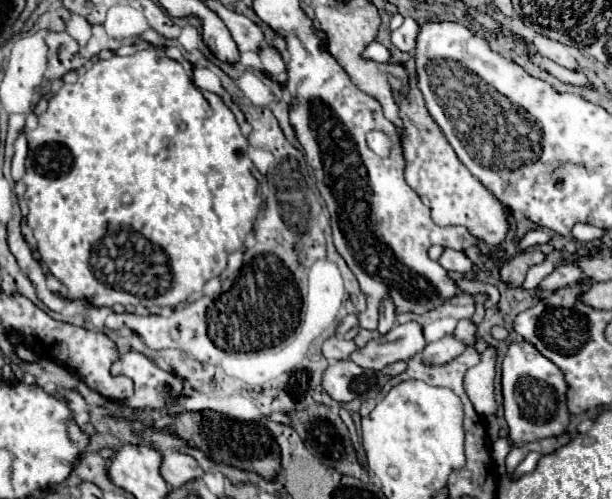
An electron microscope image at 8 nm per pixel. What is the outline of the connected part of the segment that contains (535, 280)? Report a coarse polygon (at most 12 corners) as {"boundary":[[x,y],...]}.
{"boundary":[[561,252],[531,266],[523,288],[537,288],[555,270]]}

